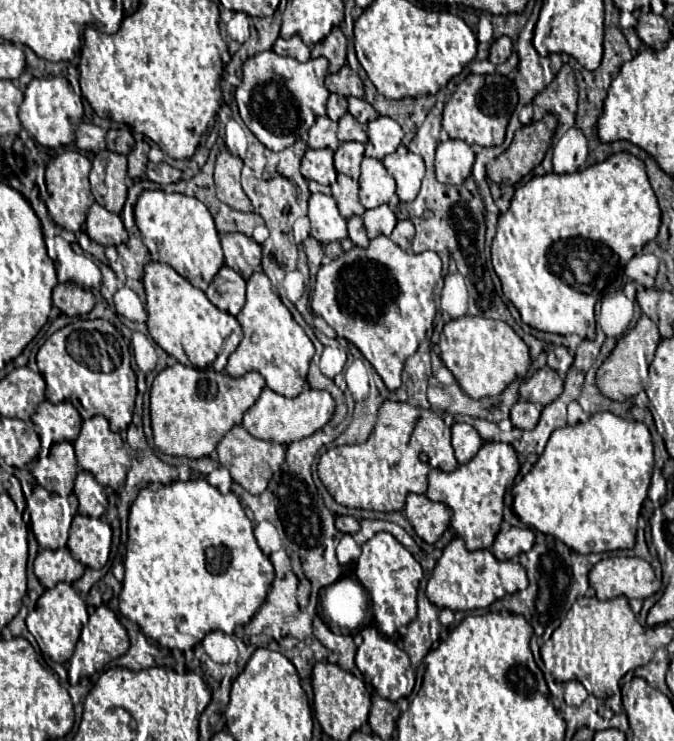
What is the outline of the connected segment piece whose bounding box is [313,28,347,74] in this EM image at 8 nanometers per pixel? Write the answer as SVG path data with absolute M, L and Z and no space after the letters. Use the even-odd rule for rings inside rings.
M333 28L331 34L313 48L313 56L325 56L329 60L331 74L341 70L341 66L347 62L345 54L347 54L347 40L339 28Z

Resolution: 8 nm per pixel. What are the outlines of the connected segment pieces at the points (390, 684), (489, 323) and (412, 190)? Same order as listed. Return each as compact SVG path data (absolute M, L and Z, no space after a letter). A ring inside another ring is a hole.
M365 626L361 630L361 636L363 636L363 644L357 648L355 664L361 670L365 682L369 682L381 698L387 698L391 702L397 702L399 698L410 695L415 686L415 674L410 665L409 656L403 650L399 650L393 642L389 642L373 626Z
M463 316L451 320L441 332L441 360L451 370L461 390L471 398L489 398L501 394L513 380L523 378L531 366L529 346L501 320L481 316Z
M395 152L395 154L385 156L383 164L385 164L387 172L397 182L399 200L411 202L419 194L419 186L421 186L421 180L425 176L423 158L413 154L413 152L405 152L405 154Z

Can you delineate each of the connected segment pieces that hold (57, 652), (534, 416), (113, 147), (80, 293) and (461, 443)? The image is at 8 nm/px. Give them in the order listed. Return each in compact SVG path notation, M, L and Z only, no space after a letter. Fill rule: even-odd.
M57 584L51 590L45 590L45 594L37 600L37 606L27 616L27 628L35 636L41 652L45 652L53 662L65 664L79 640L81 628L89 619L87 605L82 597L69 586L69 584Z
M519 400L513 408L511 408L511 422L515 428L519 430L533 430L539 422L543 406L537 406L535 402L525 402Z
M115 128L107 133L107 149L119 154L129 154L135 140L129 128Z
M65 282L55 286L53 302L63 314L67 314L69 318L77 318L77 316L87 316L91 312L95 298L91 290L85 290L73 282Z
M455 422L453 428L453 448L455 448L455 456L459 460L459 464L467 464L483 446L481 436L477 434L477 430L465 422Z

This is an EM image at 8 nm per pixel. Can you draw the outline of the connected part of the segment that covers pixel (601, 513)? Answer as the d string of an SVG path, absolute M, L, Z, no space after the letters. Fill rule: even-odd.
M597 412L587 422L557 428L527 476L513 486L513 510L519 520L565 542L579 554L611 552L635 546L637 518L647 498L653 470L653 442L643 422L627 422L611 412Z

